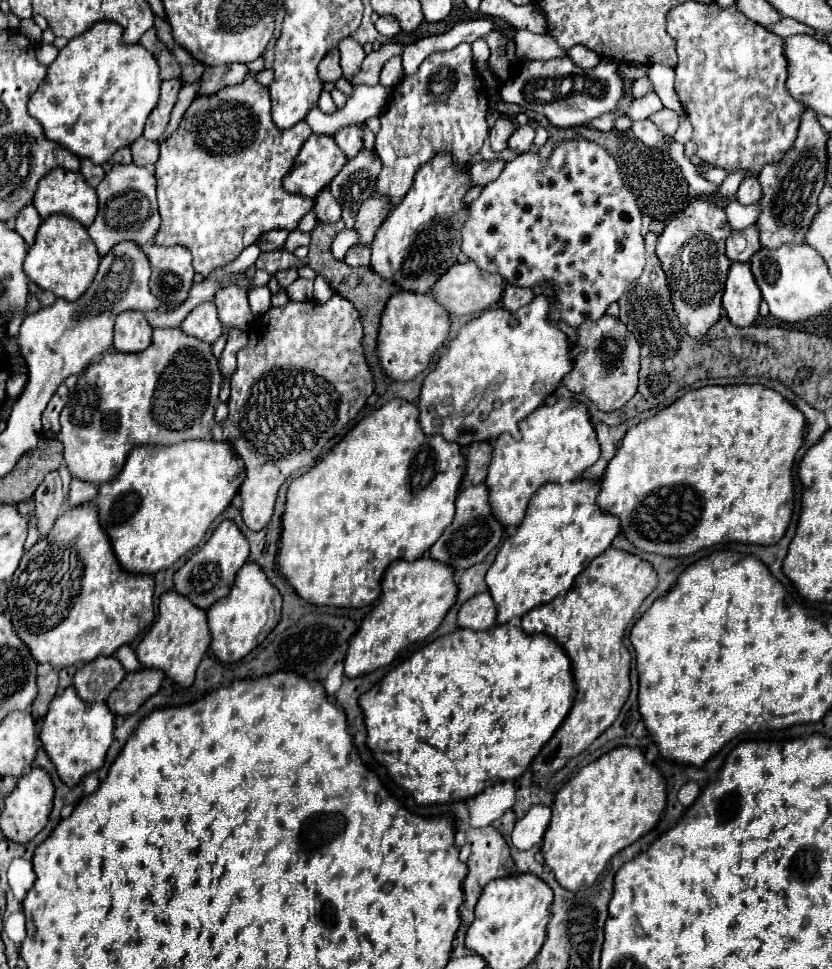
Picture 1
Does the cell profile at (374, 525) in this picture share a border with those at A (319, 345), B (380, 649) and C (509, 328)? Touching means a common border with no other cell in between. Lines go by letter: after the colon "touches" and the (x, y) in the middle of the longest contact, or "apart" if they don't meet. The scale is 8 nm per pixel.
A: touches (309, 468)
B: touches (389, 567)
C: touches (434, 434)

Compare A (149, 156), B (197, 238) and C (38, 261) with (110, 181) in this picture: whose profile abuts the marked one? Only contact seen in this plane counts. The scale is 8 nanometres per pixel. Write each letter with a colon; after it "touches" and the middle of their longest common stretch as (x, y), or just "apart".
A: touches (142, 166)
B: touches (157, 204)
C: touches (94, 243)

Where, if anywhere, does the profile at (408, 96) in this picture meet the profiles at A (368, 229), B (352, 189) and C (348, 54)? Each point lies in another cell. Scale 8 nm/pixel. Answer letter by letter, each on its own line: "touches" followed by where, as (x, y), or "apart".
A: touches (387, 196)
B: touches (380, 170)
C: apart

